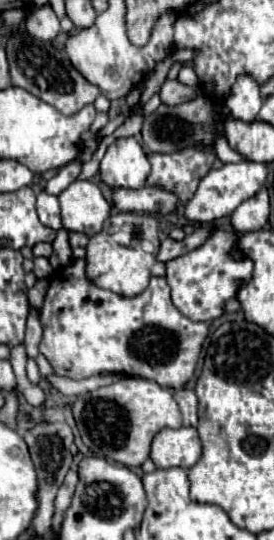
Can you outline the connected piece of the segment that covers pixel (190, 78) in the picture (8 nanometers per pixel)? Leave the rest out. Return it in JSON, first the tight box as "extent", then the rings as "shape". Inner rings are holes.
{"extent":[177,65,199,87],"shape":[[[185,65],[181,71],[179,71],[179,77],[177,77],[181,83],[185,83],[185,85],[191,85],[191,87],[195,87],[195,85],[199,85],[199,77],[195,75],[195,71],[193,71],[193,67],[189,67],[189,65]]]}

